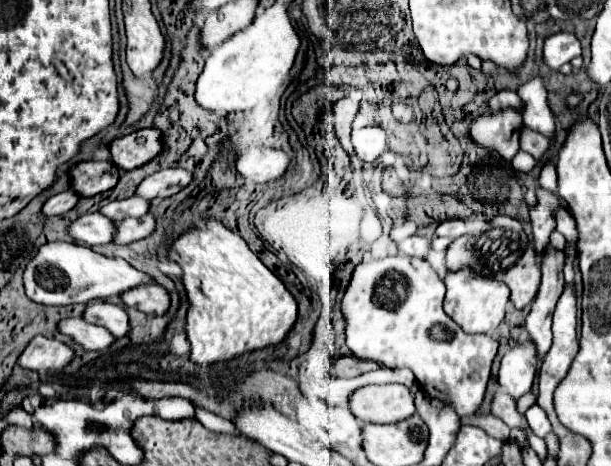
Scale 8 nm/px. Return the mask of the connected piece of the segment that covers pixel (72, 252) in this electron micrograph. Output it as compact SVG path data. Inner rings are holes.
M45 243L37 257L27 265L25 275L25 293L43 305L73 305L87 303L93 299L107 299L121 295L139 285L151 285L155 279L143 271L137 271L125 259L111 259L93 249L77 243Z

